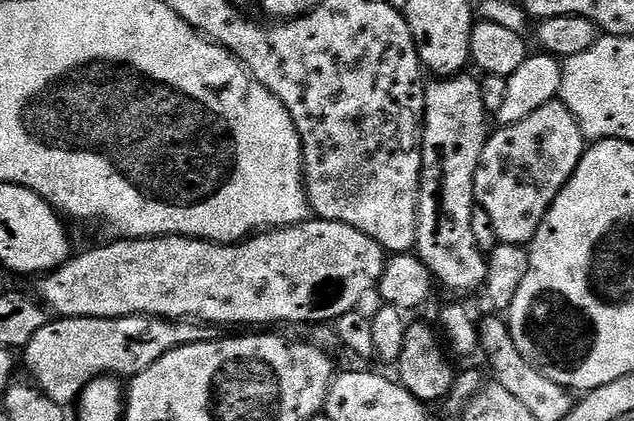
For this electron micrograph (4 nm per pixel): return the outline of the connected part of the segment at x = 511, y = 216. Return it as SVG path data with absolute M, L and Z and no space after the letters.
M558 100L541 104L541 108L537 108L537 112L529 112L525 120L499 126L496 131L496 134L494 131L488 137L481 152L479 167L475 173L475 200L478 209L489 212L489 220L493 220L493 232L497 232L499 243L526 247L537 236L541 220L583 159L585 139L573 112L569 112L567 105Z

